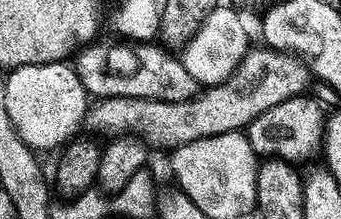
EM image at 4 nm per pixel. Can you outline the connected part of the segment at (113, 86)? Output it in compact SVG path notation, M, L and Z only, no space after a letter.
M144 44L136 58L136 67L129 74L119 74L108 67L108 58L96 46L88 46L75 55L74 69L80 76L81 87L89 90L93 99L101 98L156 98L159 102L188 102L200 91L200 85L177 57L160 44Z

